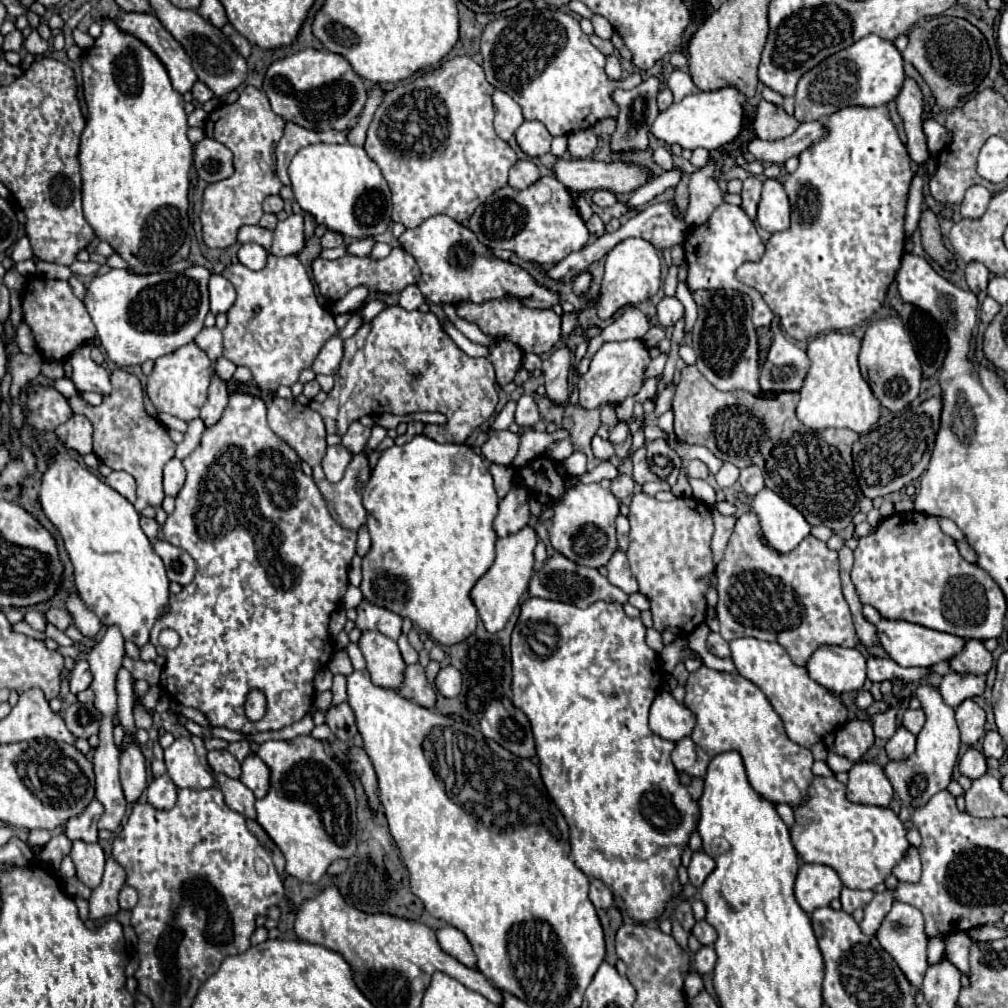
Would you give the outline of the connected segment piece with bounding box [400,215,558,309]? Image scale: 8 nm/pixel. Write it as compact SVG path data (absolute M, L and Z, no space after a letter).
M434 215L422 225L414 229L406 229L400 239L402 247L416 259L420 267L420 281L418 289L430 303L482 303L488 299L520 299L528 307L538 309L552 309L552 305L558 303L558 295L536 285L534 279L528 275L528 271L520 269L518 265L512 265L508 261L496 259L488 247L478 243L474 233L470 233L468 227L462 223L456 223L454 219L446 215Z

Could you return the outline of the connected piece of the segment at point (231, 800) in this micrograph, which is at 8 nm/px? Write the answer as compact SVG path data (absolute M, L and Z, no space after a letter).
M218 773L216 781L218 781L218 787L224 793L226 805L230 805L230 809L234 809L236 813L242 813L248 819L256 819L256 813L254 813L256 797L240 779L232 779L224 773Z

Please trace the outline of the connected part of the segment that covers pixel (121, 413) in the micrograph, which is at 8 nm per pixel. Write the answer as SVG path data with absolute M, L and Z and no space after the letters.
M116 369L112 373L112 387L112 393L104 397L102 405L98 407L82 401L82 397L72 397L68 399L68 403L74 413L86 413L86 417L94 425L94 453L100 457L100 461L112 469L124 469L136 479L136 511L142 511L146 507L158 509L166 497L162 491L162 469L174 457L176 443L168 437L166 429L144 411L144 389L134 375L126 373L124 369Z

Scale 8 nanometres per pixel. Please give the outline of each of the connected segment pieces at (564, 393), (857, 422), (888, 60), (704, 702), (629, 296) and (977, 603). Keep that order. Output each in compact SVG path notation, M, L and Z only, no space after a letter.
M558 347L548 359L542 360L534 353L524 355L522 366L527 370L539 369L546 379L546 395L564 405L568 401L568 373L572 369L572 351L570 347Z
M830 331L808 341L806 355L810 359L810 367L798 391L800 403L796 407L796 415L802 425L814 431L828 427L846 427L860 435L876 427L880 417L880 405L878 399L870 393L868 383L860 375L858 351L860 339L852 333Z
M866 35L858 39L854 45L826 57L822 63L818 63L814 69L810 69L800 77L794 95L796 97L794 117L800 123L806 123L828 117L838 109L850 105L864 105L864 107L886 105L892 99L896 99L896 95L902 89L904 83L902 65L904 65L902 55L894 43L878 35Z
M702 665L688 677L686 705L696 715L696 727L690 733L690 739L710 757L734 749L744 759L750 785L764 799L788 803L792 807L806 801L806 789L814 779L810 771L814 763L812 753L788 739L780 715L752 681Z
M630 237L618 243L606 255L606 271L600 283L600 297L596 301L596 313L600 319L610 319L620 307L638 305L650 297L654 297L660 289L660 257L652 243L644 239Z
M892 515L884 519L878 529L866 537L860 537L854 551L852 583L856 585L860 603L876 607L886 619L906 619L916 625L924 625L936 631L958 635L962 639L998 639L1004 631L1006 599L994 579L978 565L960 557L954 539L942 533L938 517L920 517L916 523L904 517Z

